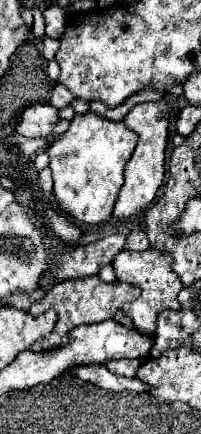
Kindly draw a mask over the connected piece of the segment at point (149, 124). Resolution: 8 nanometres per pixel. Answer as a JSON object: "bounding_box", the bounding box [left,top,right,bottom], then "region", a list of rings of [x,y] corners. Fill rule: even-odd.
{"bounding_box":[114,102,168,218],"region":[[[148,102],[148,104],[138,104],[134,106],[126,118],[124,124],[138,134],[138,146],[128,160],[124,168],[124,186],[120,188],[116,206],[114,206],[114,218],[132,218],[146,210],[152,200],[156,198],[160,186],[162,186],[162,170],[164,170],[164,150],[166,150],[166,138],[168,138],[168,106],[160,102]]]}

